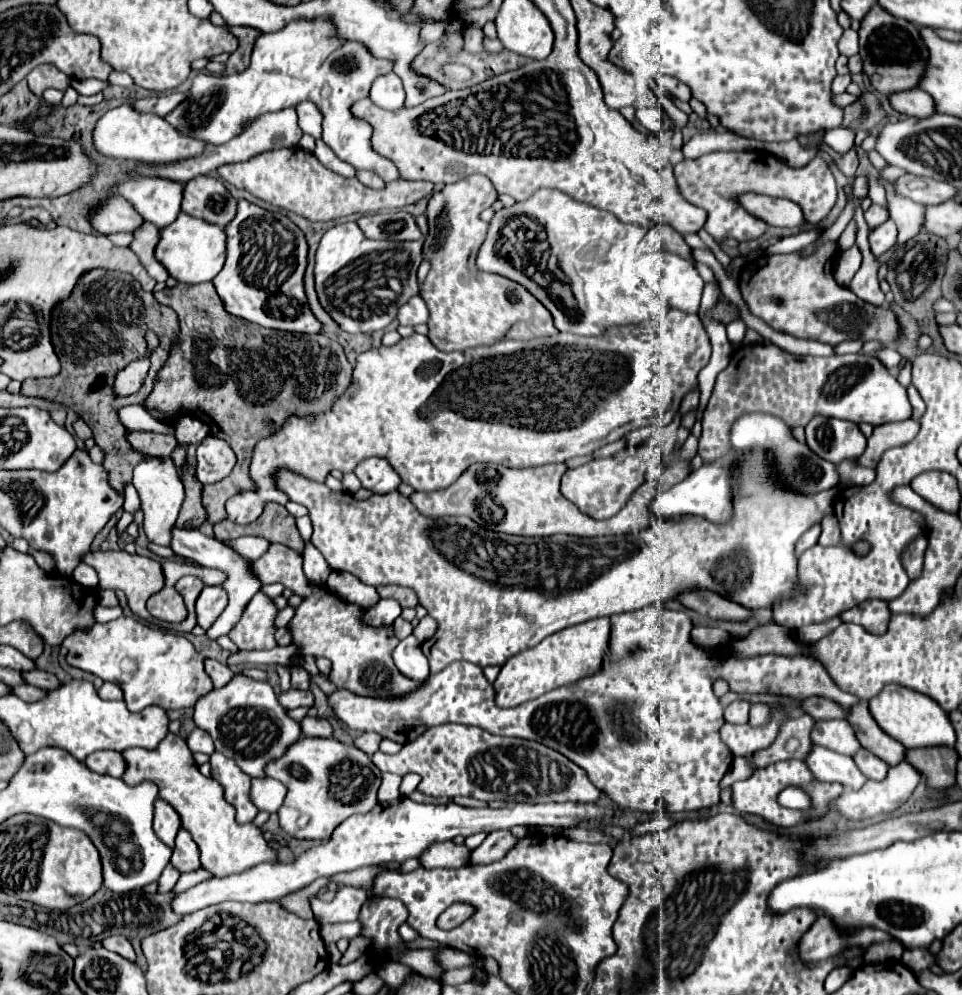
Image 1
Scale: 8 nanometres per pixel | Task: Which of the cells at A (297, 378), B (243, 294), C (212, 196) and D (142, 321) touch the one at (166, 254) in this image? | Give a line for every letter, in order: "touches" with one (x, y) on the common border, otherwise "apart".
A: touches (194, 283)
B: touches (225, 254)
C: touches (201, 219)
D: apart

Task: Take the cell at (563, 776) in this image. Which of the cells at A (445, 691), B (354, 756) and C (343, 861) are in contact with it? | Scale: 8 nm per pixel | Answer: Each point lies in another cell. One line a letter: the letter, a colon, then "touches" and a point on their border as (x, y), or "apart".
A: touches (516, 737)
B: touches (375, 765)
C: touches (553, 801)

